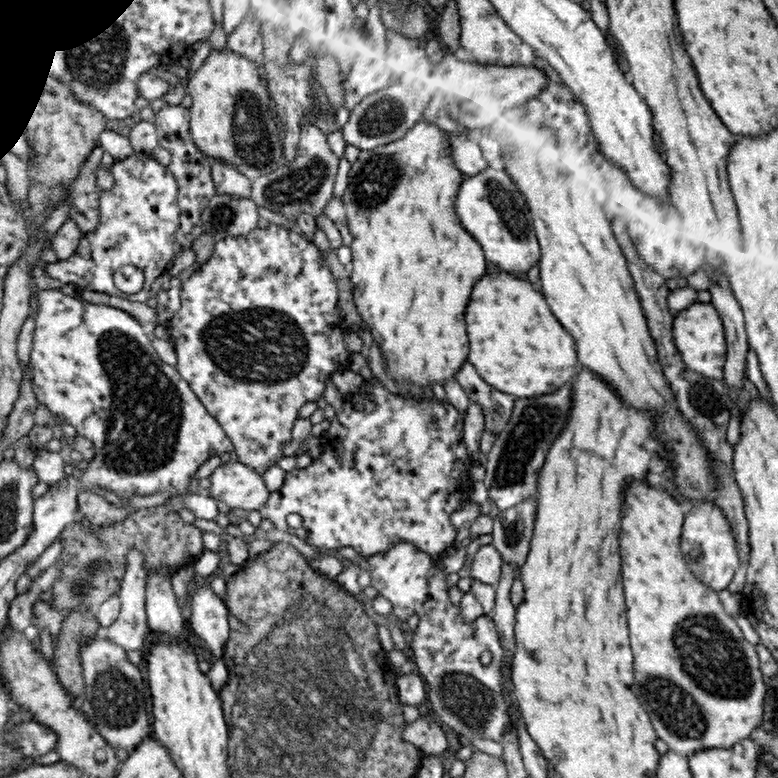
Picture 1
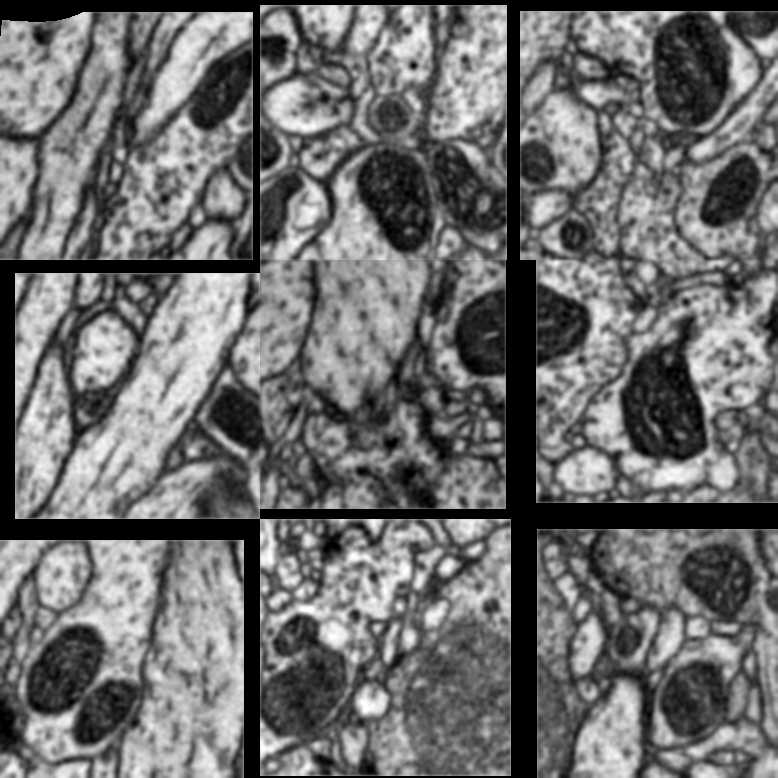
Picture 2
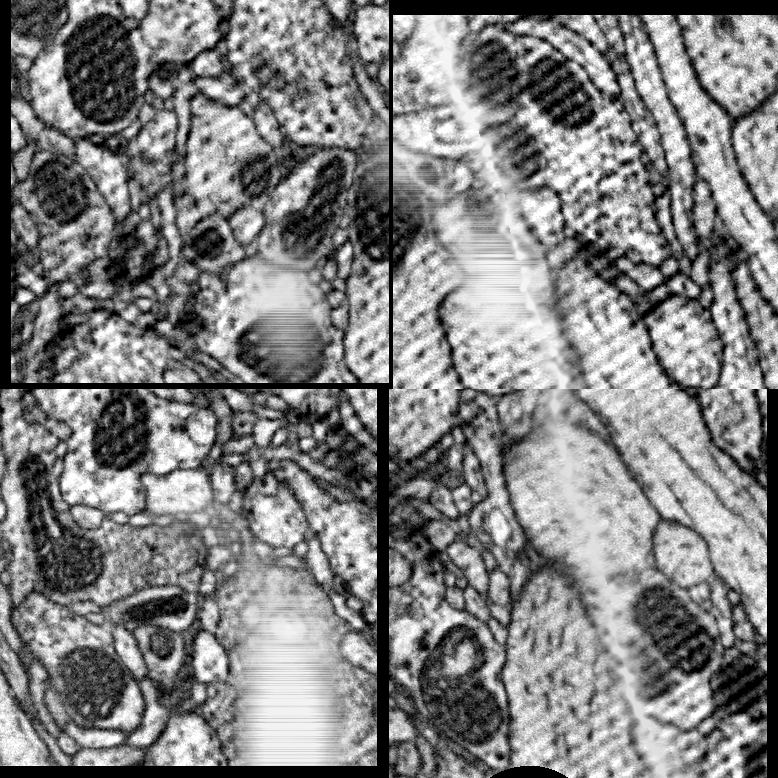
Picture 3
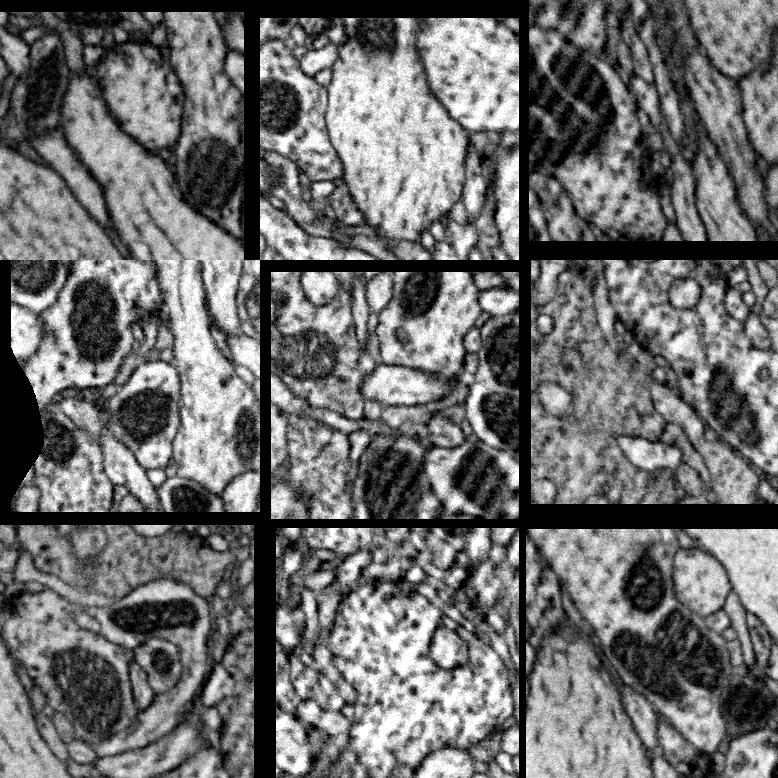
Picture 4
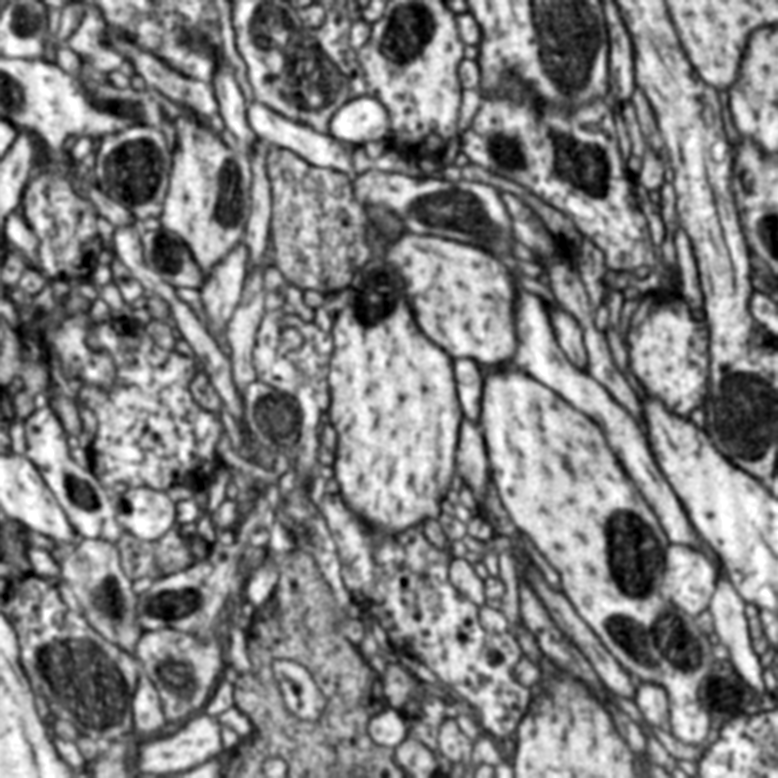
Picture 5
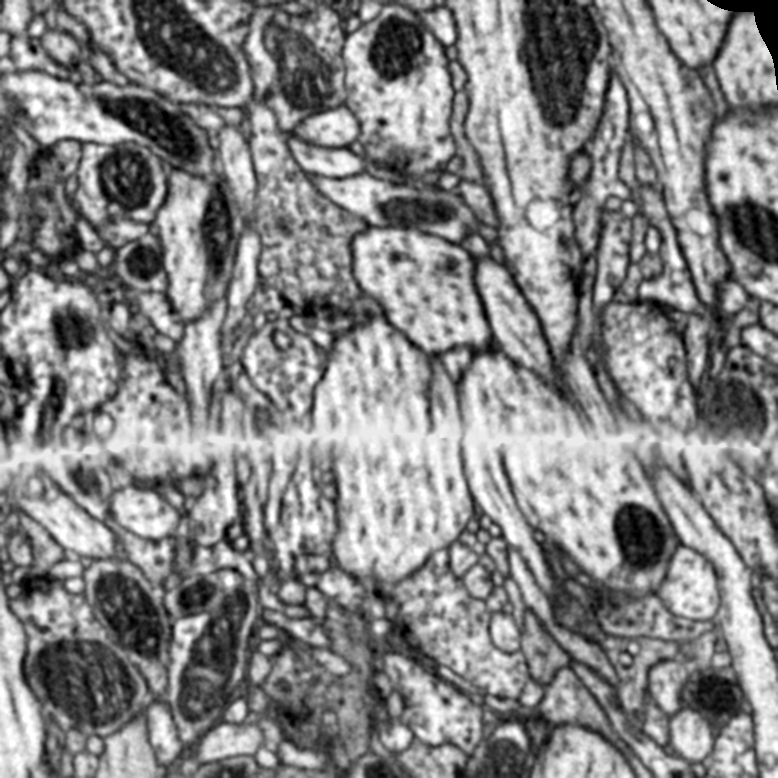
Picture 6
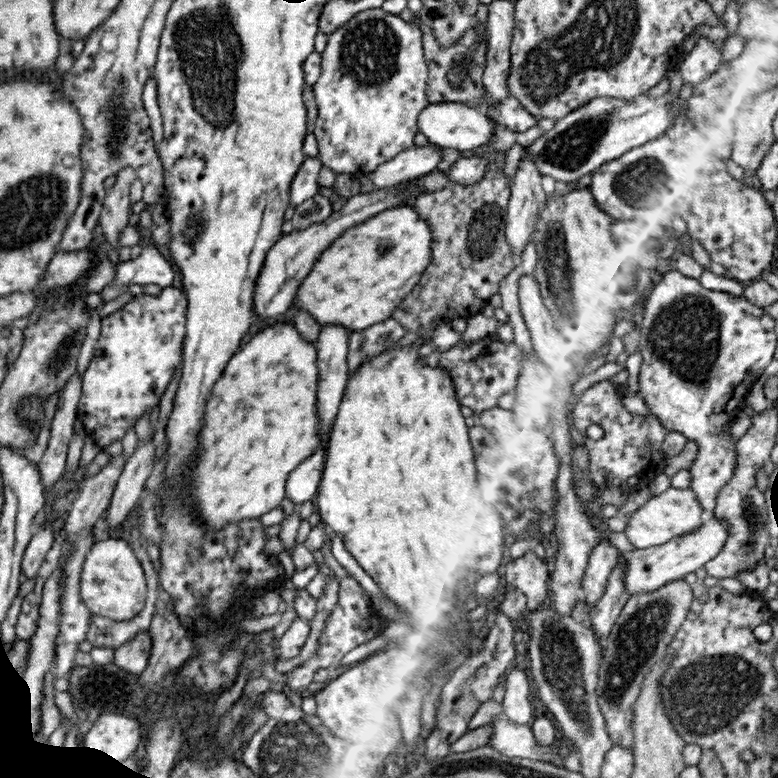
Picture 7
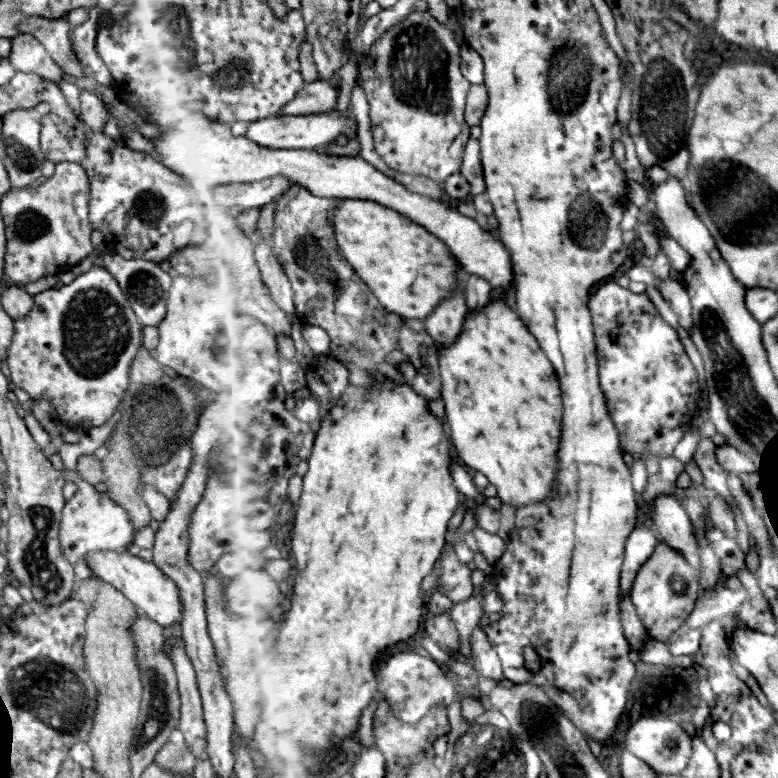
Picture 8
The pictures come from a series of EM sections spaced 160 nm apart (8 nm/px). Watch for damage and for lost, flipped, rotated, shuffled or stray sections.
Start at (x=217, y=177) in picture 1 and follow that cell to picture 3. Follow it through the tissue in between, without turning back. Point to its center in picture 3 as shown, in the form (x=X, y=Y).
(x=248, y=223)

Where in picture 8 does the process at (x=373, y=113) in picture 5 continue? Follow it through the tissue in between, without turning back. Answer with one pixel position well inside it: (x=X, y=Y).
(x=309, y=132)

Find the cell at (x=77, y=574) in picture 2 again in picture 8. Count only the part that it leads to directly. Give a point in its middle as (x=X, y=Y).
(x=665, y=588)

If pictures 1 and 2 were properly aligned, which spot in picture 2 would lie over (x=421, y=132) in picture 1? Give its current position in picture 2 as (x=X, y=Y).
(x=354, y=132)

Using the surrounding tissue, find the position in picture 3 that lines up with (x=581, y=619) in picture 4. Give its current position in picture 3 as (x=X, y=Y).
(x=568, y=619)

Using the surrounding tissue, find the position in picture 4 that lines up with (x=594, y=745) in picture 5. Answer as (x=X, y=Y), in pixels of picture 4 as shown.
(x=600, y=755)

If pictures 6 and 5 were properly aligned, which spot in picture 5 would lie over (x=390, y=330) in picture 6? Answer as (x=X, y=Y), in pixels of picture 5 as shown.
(x=402, y=330)

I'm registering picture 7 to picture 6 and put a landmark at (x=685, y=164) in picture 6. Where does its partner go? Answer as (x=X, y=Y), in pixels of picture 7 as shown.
(x=85, y=155)

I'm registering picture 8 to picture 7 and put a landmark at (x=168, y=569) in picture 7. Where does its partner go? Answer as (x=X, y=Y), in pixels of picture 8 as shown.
(x=612, y=567)

